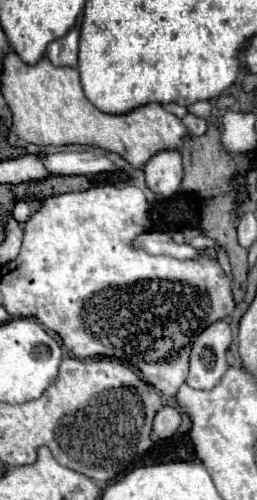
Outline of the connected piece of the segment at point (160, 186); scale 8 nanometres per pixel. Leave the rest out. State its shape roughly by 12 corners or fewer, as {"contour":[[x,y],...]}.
{"contour":[[161,151],[143,167],[147,187],[171,197],[181,187],[179,151]]}

